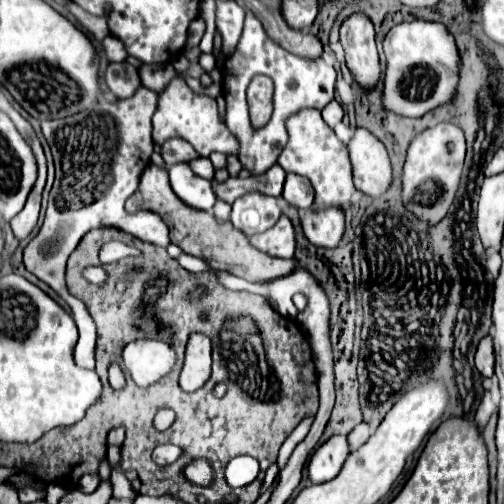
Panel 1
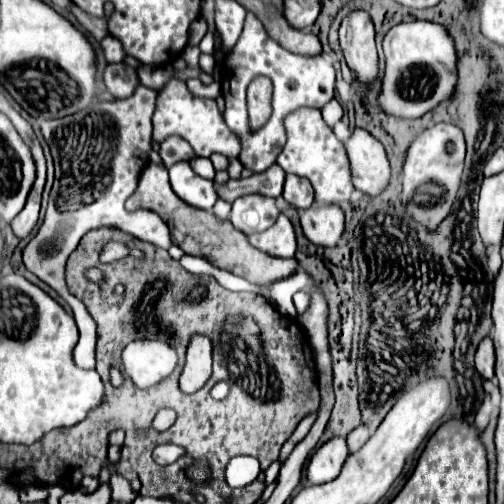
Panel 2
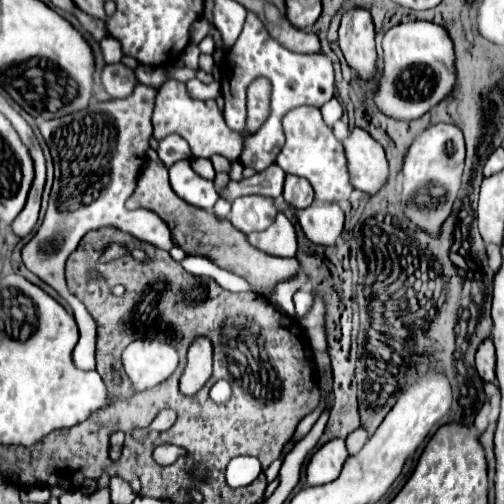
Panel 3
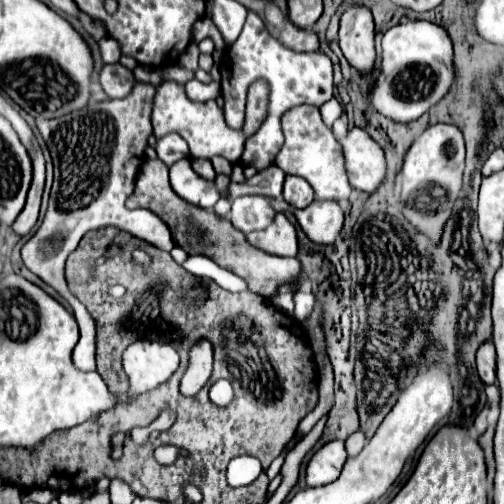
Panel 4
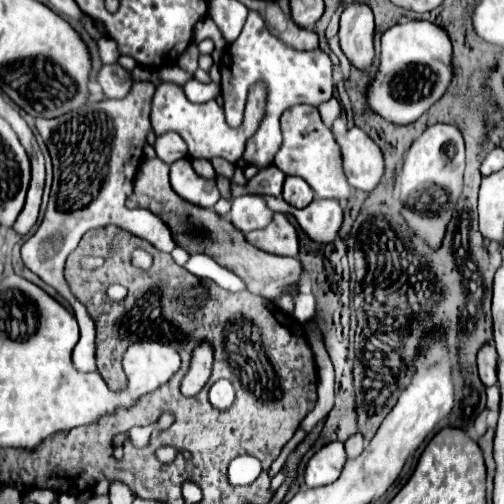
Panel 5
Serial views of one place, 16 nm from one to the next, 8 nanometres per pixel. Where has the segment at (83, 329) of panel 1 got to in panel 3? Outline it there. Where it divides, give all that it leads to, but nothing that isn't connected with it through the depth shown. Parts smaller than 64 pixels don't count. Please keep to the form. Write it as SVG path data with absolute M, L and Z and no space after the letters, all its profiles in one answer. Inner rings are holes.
M136 84L134 92L122 100L98 102L80 112L72 112L54 120L40 120L38 124L54 160L54 186L44 222L32 240L22 248L22 260L30 272L52 286L72 306L76 324L80 328L80 340L74 348L74 364L80 370L96 368L96 324L86 306L74 294L70 294L64 280L66 258L70 252L74 252L80 238L90 230L114 226L156 248L170 250L174 246L168 226L154 212L150 216L148 212L128 210L124 206L126 198L134 192L138 172L146 162L148 134L152 134L150 116L154 108L154 96L156 88ZM94 202L98 206L90 206Z

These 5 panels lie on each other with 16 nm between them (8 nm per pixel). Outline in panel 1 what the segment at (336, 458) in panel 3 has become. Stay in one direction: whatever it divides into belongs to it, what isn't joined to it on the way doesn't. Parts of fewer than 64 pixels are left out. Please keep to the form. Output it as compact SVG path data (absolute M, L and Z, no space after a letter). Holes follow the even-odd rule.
M334 436L332 440L324 442L310 458L308 464L308 478L312 484L324 484L340 474L344 460L348 458L348 442L346 436Z

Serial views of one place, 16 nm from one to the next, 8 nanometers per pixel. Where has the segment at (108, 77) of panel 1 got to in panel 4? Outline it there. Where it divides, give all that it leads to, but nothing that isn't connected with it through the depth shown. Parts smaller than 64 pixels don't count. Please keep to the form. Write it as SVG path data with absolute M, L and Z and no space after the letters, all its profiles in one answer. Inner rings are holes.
M106 64L100 70L100 86L102 90L108 94L108 98L124 98L130 94L132 86L134 86L134 76L128 68L124 68L122 64Z

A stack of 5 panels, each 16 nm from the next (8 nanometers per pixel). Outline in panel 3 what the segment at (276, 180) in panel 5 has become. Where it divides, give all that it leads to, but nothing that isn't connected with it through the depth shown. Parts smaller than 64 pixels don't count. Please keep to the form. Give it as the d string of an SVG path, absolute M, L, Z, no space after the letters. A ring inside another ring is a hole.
M272 164L270 168L256 172L252 178L244 178L242 182L230 180L230 184L226 186L224 192L220 192L220 196L230 202L238 196L244 196L244 194L260 194L260 196L278 198L278 196L282 196L284 176L286 176L284 170L278 168L276 164Z

